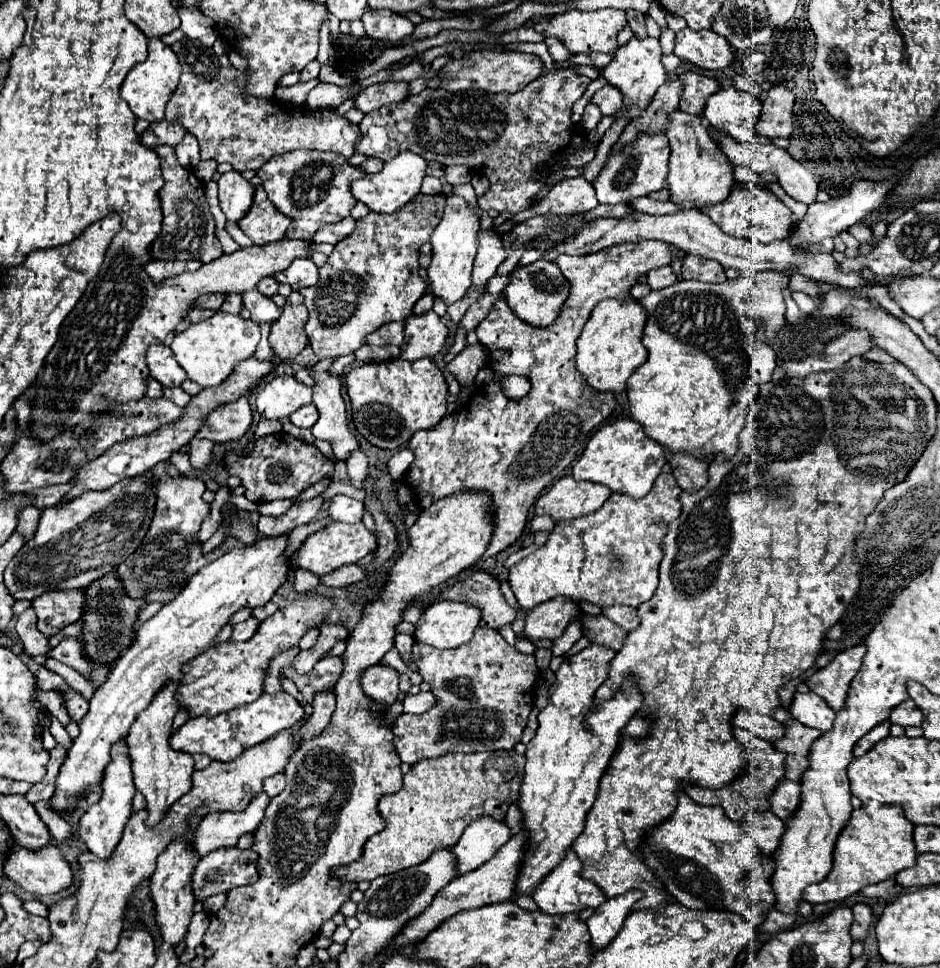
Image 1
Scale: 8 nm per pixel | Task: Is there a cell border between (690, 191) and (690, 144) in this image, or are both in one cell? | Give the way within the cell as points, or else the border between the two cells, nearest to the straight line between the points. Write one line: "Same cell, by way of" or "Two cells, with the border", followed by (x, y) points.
Same cell, by way of (690, 169)

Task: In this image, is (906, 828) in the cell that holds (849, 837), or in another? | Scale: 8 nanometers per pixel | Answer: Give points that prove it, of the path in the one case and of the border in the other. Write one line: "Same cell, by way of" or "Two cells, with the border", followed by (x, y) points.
Same cell, by way of (877, 830)

